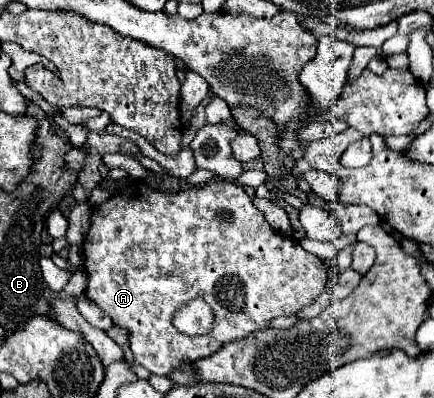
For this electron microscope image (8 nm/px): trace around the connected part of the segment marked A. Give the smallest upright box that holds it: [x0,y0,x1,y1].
[83,180,327,376]

